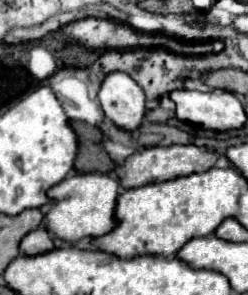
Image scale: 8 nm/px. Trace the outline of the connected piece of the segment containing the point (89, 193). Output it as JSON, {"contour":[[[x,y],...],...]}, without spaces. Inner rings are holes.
{"contour":[[[75,173],[65,181],[49,189],[49,199],[53,199],[51,209],[45,215],[47,231],[51,231],[59,241],[77,243],[87,237],[101,237],[115,227],[115,201],[119,195],[119,181],[101,173]]]}

